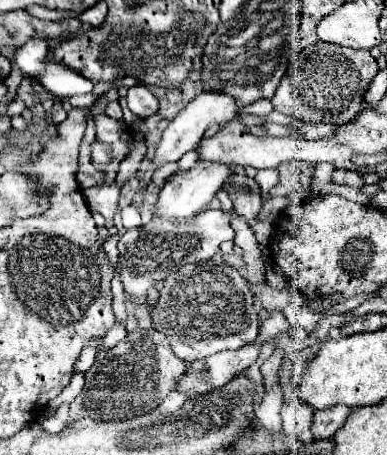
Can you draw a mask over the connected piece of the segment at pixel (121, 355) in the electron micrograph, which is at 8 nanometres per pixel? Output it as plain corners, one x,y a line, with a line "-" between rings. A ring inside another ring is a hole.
137,328
109,350
101,350
95,364
85,372
85,408
97,420
129,420
141,416
163,402
185,372
185,362
179,360
161,332
153,328

